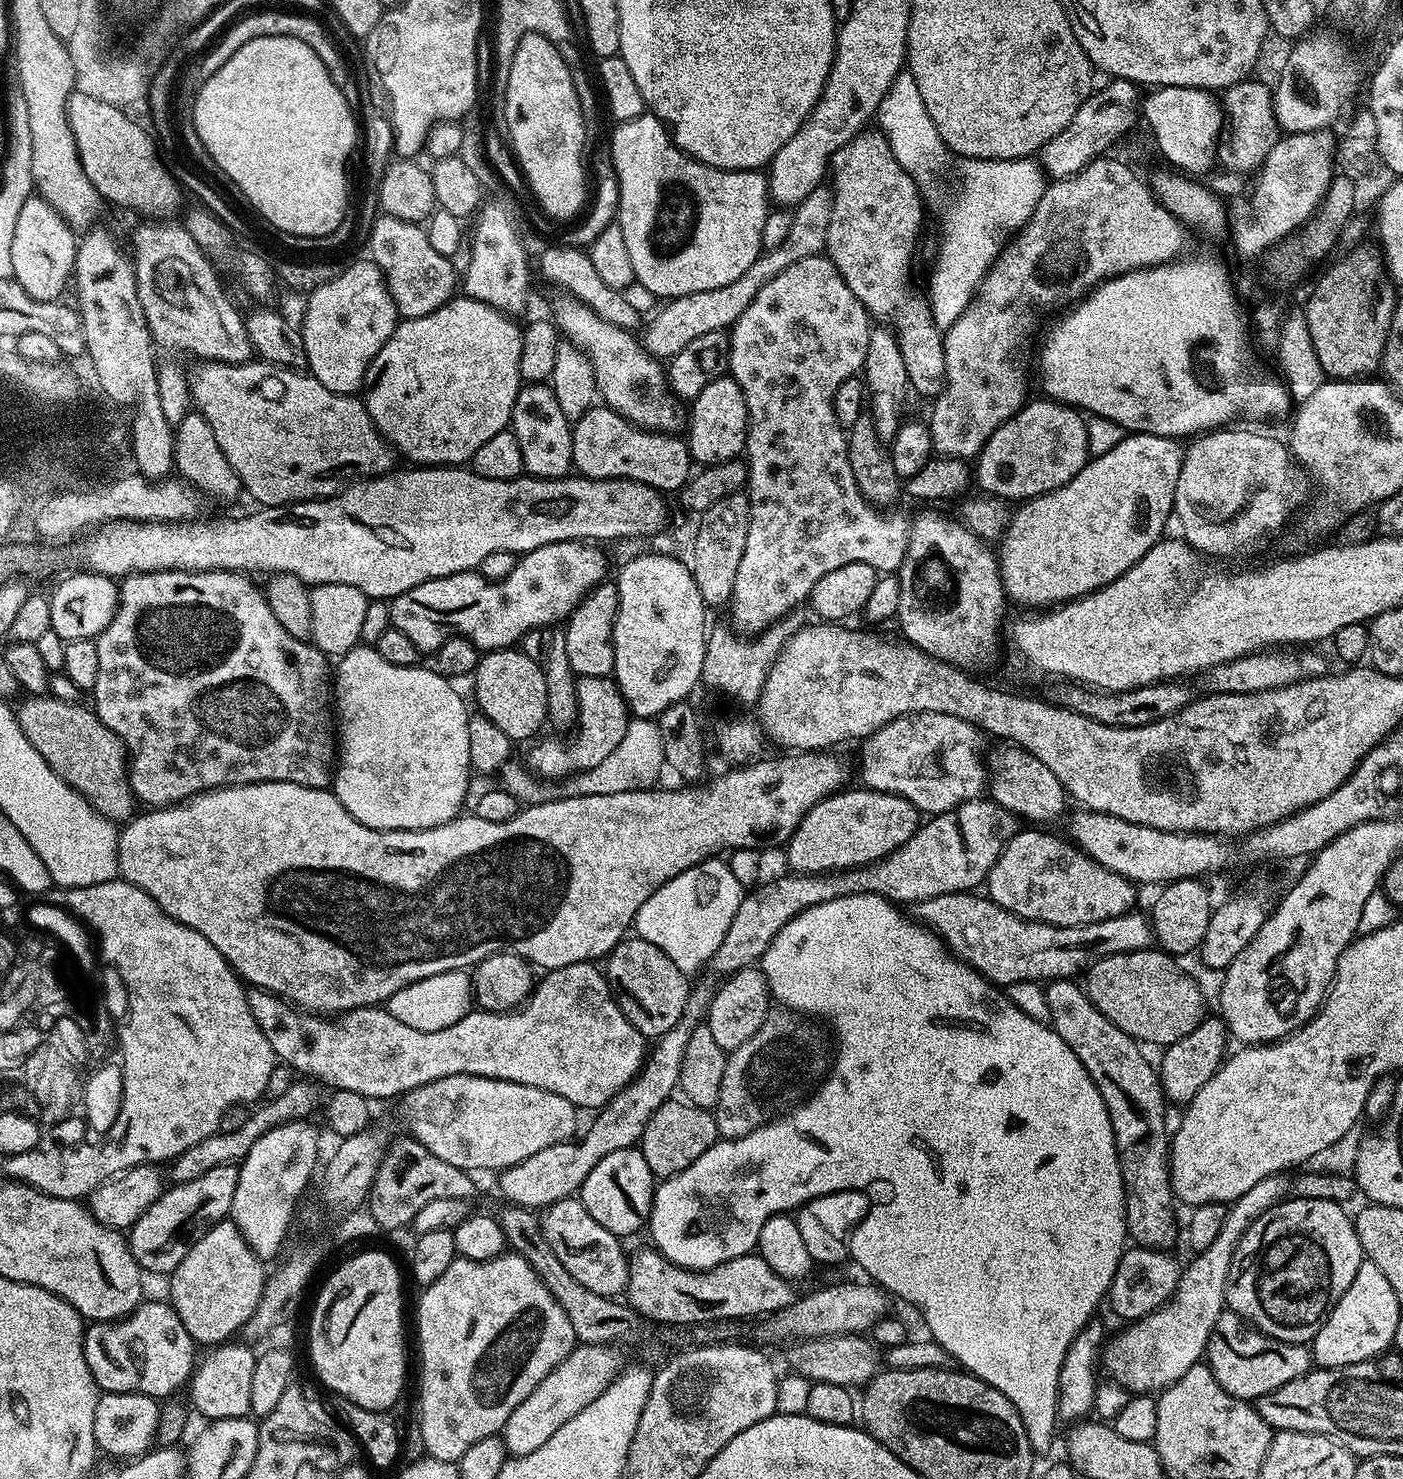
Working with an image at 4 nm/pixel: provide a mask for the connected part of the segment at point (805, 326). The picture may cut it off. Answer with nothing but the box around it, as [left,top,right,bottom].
[728,254,910,634]

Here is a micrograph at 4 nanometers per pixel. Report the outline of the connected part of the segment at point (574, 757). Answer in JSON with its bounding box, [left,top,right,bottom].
[528,676,630,782]

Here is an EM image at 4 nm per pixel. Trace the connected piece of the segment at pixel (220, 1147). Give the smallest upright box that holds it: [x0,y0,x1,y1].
[166,1078,322,1184]

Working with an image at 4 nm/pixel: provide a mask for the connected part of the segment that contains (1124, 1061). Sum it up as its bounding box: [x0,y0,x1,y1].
[1044,979,1176,1250]

